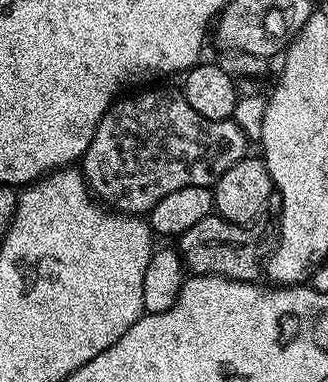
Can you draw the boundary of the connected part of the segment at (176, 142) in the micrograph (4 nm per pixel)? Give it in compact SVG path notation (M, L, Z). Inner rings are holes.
M177 89L146 90L143 94L126 97L119 97L100 120L92 136L92 144L80 160L80 169L91 194L115 211L145 215L156 204L160 204L168 192L189 186L213 187L219 176L232 168L232 164L247 157L246 134L237 126L237 121L228 118L208 120L208 116L200 116L200 112L196 112L196 108L192 108L192 104L188 104L186 97Z

